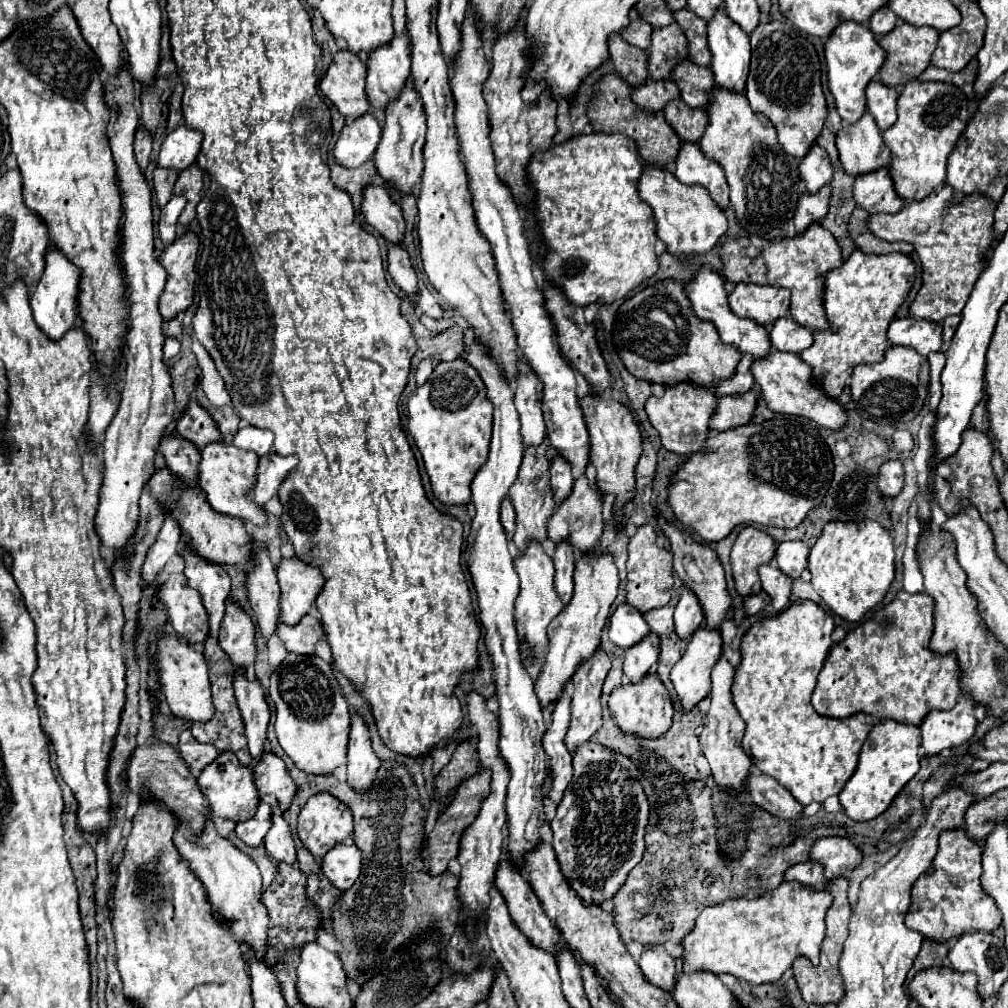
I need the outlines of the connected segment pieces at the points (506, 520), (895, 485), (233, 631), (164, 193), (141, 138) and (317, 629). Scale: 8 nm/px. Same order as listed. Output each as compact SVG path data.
M507 497L501 503L501 523L503 523L505 533L511 537L515 533L515 511L513 511L513 505Z
M887 461L879 473L879 491L885 497L897 497L903 489L903 473L901 461Z
M227 601L227 611L219 629L219 645L237 667L247 667L255 661L255 625L235 601Z
M155 167L155 171L153 171L153 191L155 191L159 207L163 207L171 199L177 175L179 175L179 171L175 171L175 169Z
M141 125L137 129L137 135L135 135L135 157L137 157L141 171L147 169L149 155L151 155L151 133Z
M309 613L295 627L279 623L277 635L287 647L287 651L297 655L315 655L315 645L323 637L323 625L315 615Z

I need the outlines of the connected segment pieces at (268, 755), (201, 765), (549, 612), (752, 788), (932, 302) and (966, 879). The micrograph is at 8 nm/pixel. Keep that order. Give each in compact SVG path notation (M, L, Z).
M265 751L261 759L253 767L255 785L259 789L259 795L273 793L283 807L283 811L289 809L293 797L295 797L295 783L289 777L283 759L279 759L275 753Z
M183 731L179 737L179 751L183 755L183 759L187 761L187 765L193 771L201 771L205 769L219 753L215 751L215 747L211 745L203 745L199 741L195 741L195 737L191 735L191 731Z
M531 541L527 545L527 551L519 553L513 559L513 567L519 575L521 581L521 591L517 595L515 601L515 623L517 623L517 631L527 639L529 649L533 653L533 671L539 671L543 667L543 659L547 655L547 627L549 623L563 611L563 603L553 587L553 559L551 555L547 555L547 551L543 549L543 545L539 541Z
M751 771L751 775L747 777L747 789L755 805L763 807L767 813L779 819L795 821L803 815L803 805L797 803L785 787L781 787L767 775L757 775L755 771Z
M943 187L931 193L923 201L907 203L895 215L871 215L869 229L873 235L885 241L905 241L915 245L915 251L923 263L923 287L909 307L913 317L943 321L949 315L959 315L967 303L969 293L977 277L983 273L987 253L993 239L993 211L995 203L985 193L971 193L963 203L949 205L951 187Z
M963 829L943 831L939 837L939 853L933 859L933 873L921 875L913 885L913 907L907 915L907 925L925 939L945 943L965 933L993 933L1001 925L999 909L989 895L983 895L981 877L981 847L967 837Z

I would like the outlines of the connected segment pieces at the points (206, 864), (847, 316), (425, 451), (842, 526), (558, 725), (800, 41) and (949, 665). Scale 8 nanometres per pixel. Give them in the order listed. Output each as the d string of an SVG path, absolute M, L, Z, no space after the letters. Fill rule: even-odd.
M213 821L207 823L207 829L203 835L193 835L187 825L183 823L175 837L175 847L181 855L181 859L191 867L191 871L197 875L197 879L203 883L207 901L221 921L229 923L229 929L239 945L245 945L247 949L253 949L255 959L263 961L267 955L267 929L269 929L269 917L261 903L261 875L257 865L241 853L229 839L223 839L217 831Z
M855 249L843 267L827 273L825 279L823 301L831 329L815 331L815 341L801 353L801 359L813 367L813 375L823 391L837 399L859 363L877 363L891 347L887 327L897 317L901 303L915 283L915 263L903 253L869 255Z
M461 357L451 363L441 361L425 385L417 387L407 399L407 431L419 447L435 497L445 505L467 505L471 501L471 479L487 461L493 427L493 407L485 395L479 373Z
M869 519L863 523L831 521L825 525L809 555L813 589L835 615L845 621L859 621L867 611L883 601L895 577L893 557L891 533L879 523Z
M563 691L559 703L553 709L553 721L543 737L543 749L549 757L549 779L551 779L547 787L547 797L559 805L557 815L553 817L549 825L553 831L553 849L561 865L561 873L565 875L569 887L579 895L579 899L587 907L587 905L601 905L605 899L615 897L615 893L623 887L629 871L641 861L645 851L643 833L645 833L645 825L649 817L649 803L639 783L637 765L629 757L619 755L617 751L611 751L599 743L593 743L593 741L583 743L583 747L579 747L579 751L575 751L573 755L573 769L571 769L571 753L567 751L563 743L563 737L569 727L569 717L571 717L569 701L571 701L569 691Z
M759 23L759 27L751 33L751 73L747 79L747 99L755 113L765 115L775 125L783 151L795 159L803 159L799 173L807 193L817 193L823 185L831 183L833 169L829 157L825 149L813 145L827 119L827 103L821 89L821 63L809 37L793 23Z
M899 591L889 605L885 605L881 611L875 613L875 617L871 617L871 621L865 621L863 625L849 631L847 637L831 649L825 667L819 673L819 681L811 697L811 705L815 707L815 711L823 717L835 719L845 719L855 713L867 713L877 719L893 719L897 723L921 725L929 711L953 709L957 697L961 695L959 665L953 655L939 659L939 655L929 649L929 639L933 635L933 609L935 601L929 595L911 595L907 591Z

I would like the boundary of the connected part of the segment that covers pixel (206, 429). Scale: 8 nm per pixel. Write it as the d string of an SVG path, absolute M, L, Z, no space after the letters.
M189 401L185 413L181 415L179 423L177 423L177 433L195 443L195 447L205 447L209 443L215 443L215 441L221 441L223 435L221 431L217 429L213 417L197 403L197 401Z

